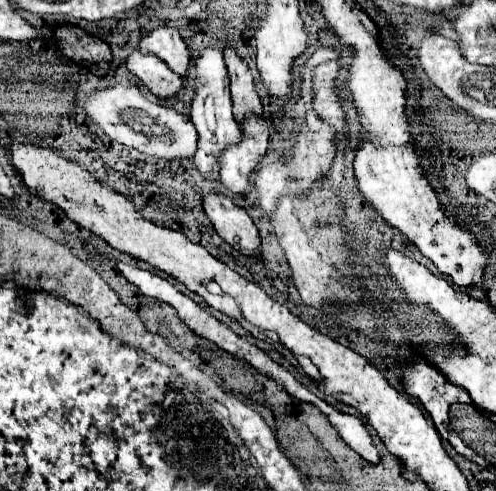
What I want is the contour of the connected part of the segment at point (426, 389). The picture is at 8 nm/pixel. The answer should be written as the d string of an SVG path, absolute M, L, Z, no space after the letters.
M413 359L399 367L399 373L403 373L403 387L407 395L417 397L423 403L441 435L449 429L449 407L453 403L471 403L471 397L463 387L453 385L441 371L423 359Z

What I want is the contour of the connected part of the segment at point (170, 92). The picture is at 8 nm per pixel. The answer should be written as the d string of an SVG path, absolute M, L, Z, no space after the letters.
M139 49L129 55L127 69L159 99L179 97L183 89L183 79L179 75L175 75L159 57L143 55Z

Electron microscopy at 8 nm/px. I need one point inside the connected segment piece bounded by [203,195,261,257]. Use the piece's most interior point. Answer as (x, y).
(232, 223)

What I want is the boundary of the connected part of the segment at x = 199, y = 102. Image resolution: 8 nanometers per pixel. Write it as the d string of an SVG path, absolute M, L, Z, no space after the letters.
M205 47L203 53L195 59L193 65L193 75L195 75L195 97L191 103L191 121L197 127L199 133L199 149L193 157L193 163L197 171L207 179L207 181L219 181L219 155L239 143L241 131L239 125L233 119L231 113L231 93L229 93L229 75L223 59L223 51L219 47Z

